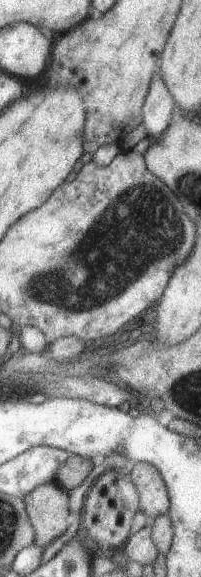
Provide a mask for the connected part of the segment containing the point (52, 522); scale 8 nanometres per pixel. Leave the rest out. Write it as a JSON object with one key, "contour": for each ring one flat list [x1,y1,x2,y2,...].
{"contour":[[56,480,48,481,39,484,22,500,34,531,33,543,44,549,68,527,70,514,65,489]]}

